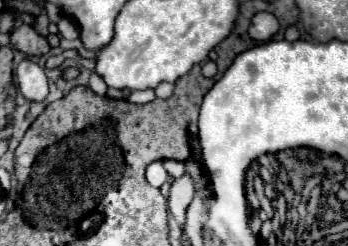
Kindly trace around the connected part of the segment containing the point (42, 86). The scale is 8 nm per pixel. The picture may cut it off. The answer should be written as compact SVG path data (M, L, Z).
M23 60L17 66L17 80L19 80L19 94L23 94L29 102L43 102L49 94L49 84L45 72L31 60Z

